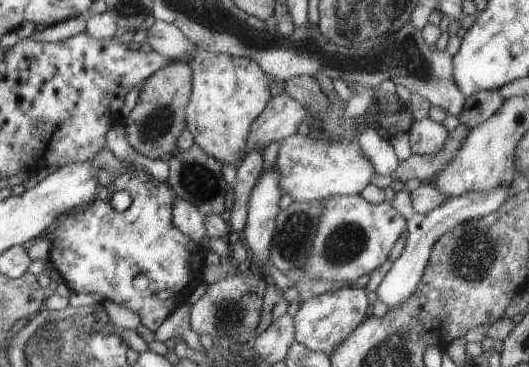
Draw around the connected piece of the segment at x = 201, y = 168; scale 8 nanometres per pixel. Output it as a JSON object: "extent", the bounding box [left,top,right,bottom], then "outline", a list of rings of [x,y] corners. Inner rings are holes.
{"extent":[166,143,227,217],"outline":[[[192,143],[192,146],[186,150],[176,148],[168,156],[166,162],[168,164],[167,182],[175,197],[192,204],[205,217],[210,216],[210,214],[218,216],[222,213],[227,182],[222,178],[221,162],[206,154],[196,143]]]}

